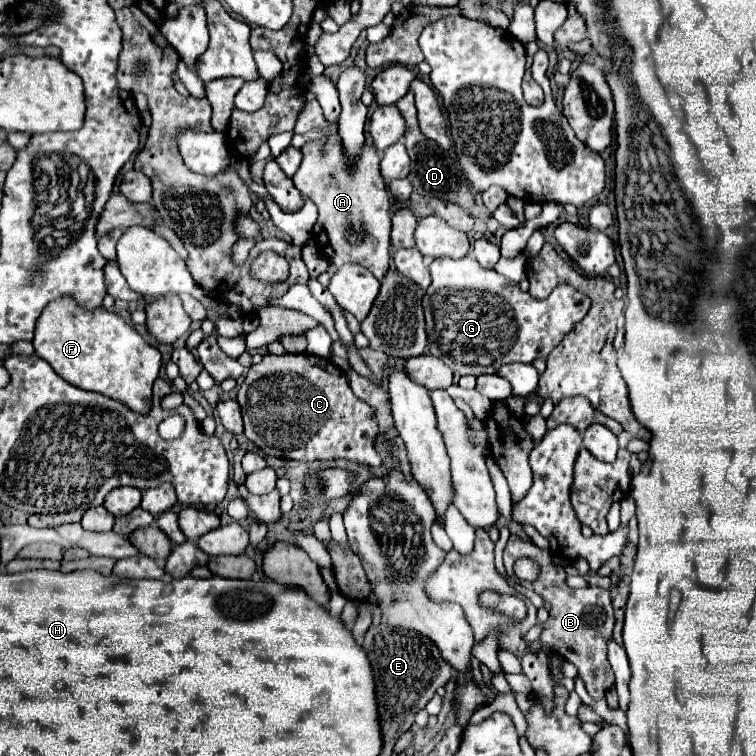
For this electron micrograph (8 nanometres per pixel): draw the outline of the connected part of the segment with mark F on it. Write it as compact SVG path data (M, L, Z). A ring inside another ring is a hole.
M59 298L57 302L49 304L41 318L37 320L37 330L33 338L33 346L39 358L47 360L51 368L67 382L81 390L97 392L107 398L113 398L139 414L147 414L151 410L151 388L155 378L159 376L161 368L161 352L151 348L131 326L123 322L121 316L107 312L105 308L95 308L93 312L83 310L71 298Z

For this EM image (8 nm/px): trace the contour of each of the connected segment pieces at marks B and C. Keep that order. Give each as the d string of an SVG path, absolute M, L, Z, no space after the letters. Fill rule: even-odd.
M517 534L509 536L509 542L507 542L503 554L507 576L514 580L516 576L513 571L513 562L517 560L517 556L531 556L539 562L539 566L541 566L539 578L535 582L527 582L525 586L535 590L545 602L551 604L549 618L543 624L543 632L539 636L541 648L555 652L563 660L575 664L575 668L579 670L579 678L585 682L587 692L593 698L603 698L605 692L613 684L613 670L611 670L611 666L607 662L607 654L605 654L607 640L611 638L613 624L615 624L613 606L611 606L611 592L597 588L597 586L589 586L583 590L569 588L565 584L565 568L553 562L553 554L549 550L541 550L533 542L519 538Z
M265 354L259 364L249 368L237 390L237 402L245 420L245 436L269 456L301 462L345 458L373 468L379 466L379 454L373 446L377 424L369 416L369 406L353 394L345 374L327 358L313 354Z

